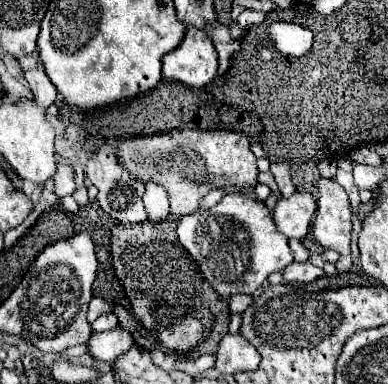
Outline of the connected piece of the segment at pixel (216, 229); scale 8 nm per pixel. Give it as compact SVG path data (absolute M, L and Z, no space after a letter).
M228 193L214 207L180 217L176 233L178 233L178 241L200 265L200 271L204 273L204 277L210 281L210 285L216 289L216 293L222 295L224 299L228 299L230 295L236 295L236 293L252 295L256 289L262 287L262 283L268 279L270 273L282 271L294 261L292 251L288 247L288 239L276 229L266 205L258 199L250 199L244 193Z

